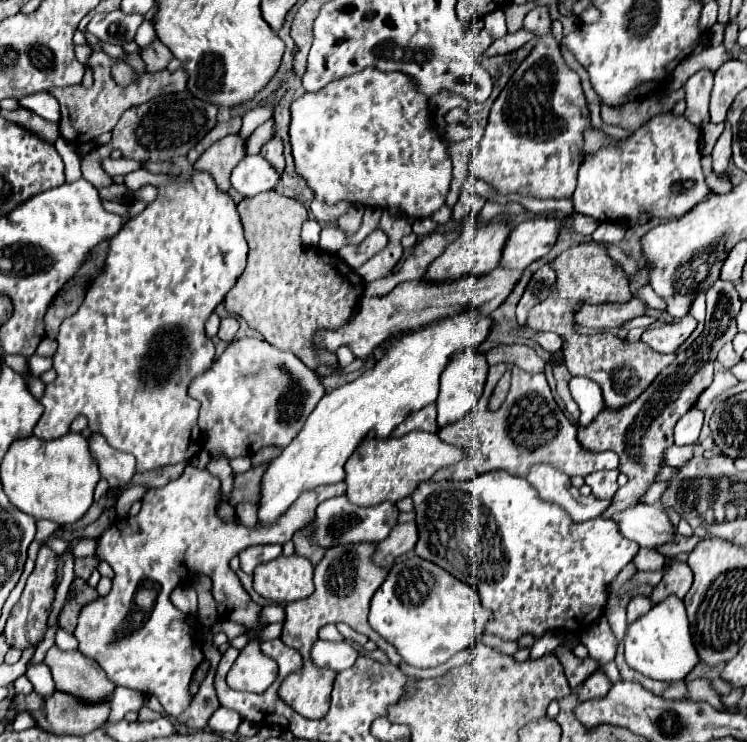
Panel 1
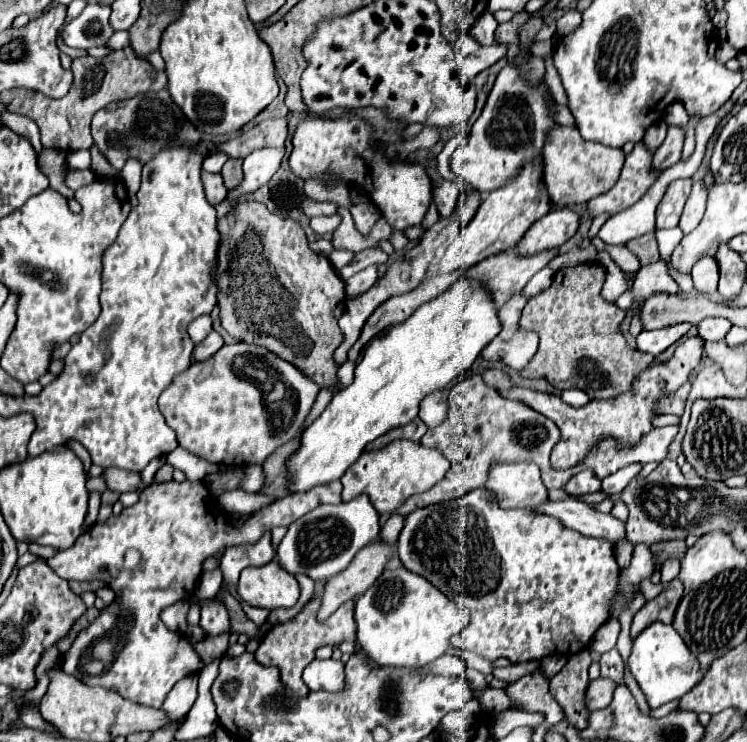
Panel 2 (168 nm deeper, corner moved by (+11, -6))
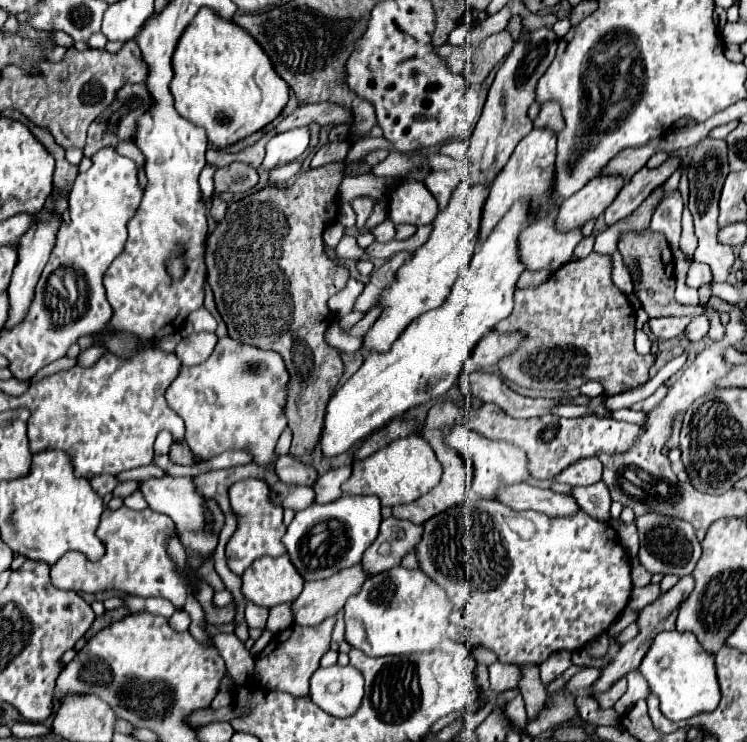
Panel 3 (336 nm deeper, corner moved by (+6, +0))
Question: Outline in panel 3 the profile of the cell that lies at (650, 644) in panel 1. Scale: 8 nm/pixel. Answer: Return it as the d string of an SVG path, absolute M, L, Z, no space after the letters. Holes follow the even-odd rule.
M661 632L653 640L639 670L649 682L651 692L659 696L663 716L673 722L687 720L703 712L713 712L719 706L721 692L715 674L715 656L705 652L697 638L689 632Z

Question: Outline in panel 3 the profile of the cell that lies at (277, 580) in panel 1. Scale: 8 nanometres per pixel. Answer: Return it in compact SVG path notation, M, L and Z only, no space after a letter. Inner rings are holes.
M287 554L279 558L265 556L255 560L245 570L241 580L243 596L249 602L265 608L293 602L301 594L301 588L305 584Z

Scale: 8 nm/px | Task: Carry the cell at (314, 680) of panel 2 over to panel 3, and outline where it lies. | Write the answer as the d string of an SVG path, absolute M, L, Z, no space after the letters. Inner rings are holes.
M353 666L319 668L311 676L311 700L335 718L353 716L363 698L361 672Z

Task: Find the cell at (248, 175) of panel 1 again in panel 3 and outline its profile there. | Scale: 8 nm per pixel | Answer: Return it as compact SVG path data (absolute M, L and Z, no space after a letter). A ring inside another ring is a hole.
M307 126L279 132L267 142L267 154L263 160L263 168L271 170L275 166L297 160L307 150L307 146L309 146L309 128Z

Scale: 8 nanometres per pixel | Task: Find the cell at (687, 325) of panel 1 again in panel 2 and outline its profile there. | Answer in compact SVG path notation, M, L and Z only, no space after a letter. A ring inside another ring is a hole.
M674 324L674 326L666 326L660 330L642 330L636 336L636 346L642 352L648 352L652 356L658 356L660 352L664 352L668 346L672 346L674 342L678 342L682 336L688 334L692 326L690 324Z

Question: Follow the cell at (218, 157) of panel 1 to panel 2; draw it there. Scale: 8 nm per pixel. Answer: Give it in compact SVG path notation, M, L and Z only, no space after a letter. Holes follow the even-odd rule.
M202 170L202 182L204 182L204 190L206 190L206 198L210 204L218 204L226 198L226 186L224 186L224 180L222 180L222 174L212 174L212 172L206 172Z

